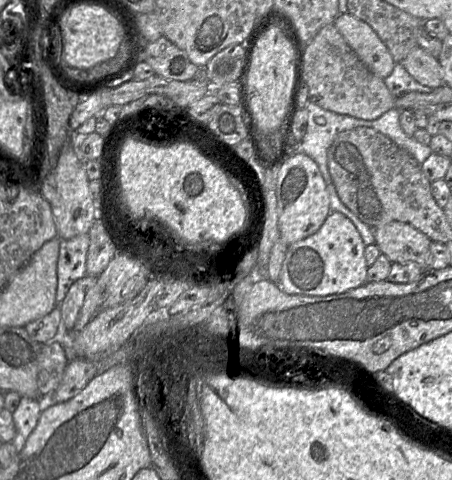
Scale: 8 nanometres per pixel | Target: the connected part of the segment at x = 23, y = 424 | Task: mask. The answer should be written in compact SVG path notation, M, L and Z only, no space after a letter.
M21 397L17 409L12 413L16 436L12 441L17 453L20 453L25 443L35 429L43 410L43 398L34 400Z

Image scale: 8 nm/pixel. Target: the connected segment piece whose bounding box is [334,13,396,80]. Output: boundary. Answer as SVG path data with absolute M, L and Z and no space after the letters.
M349 13L339 14L334 25L346 43L374 75L384 80L392 73L396 62L370 25Z

